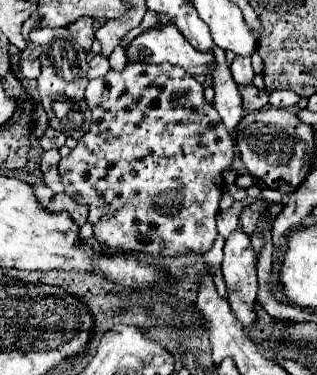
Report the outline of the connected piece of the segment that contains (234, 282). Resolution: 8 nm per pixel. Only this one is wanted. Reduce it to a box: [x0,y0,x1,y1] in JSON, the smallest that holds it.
[223,226,257,330]

